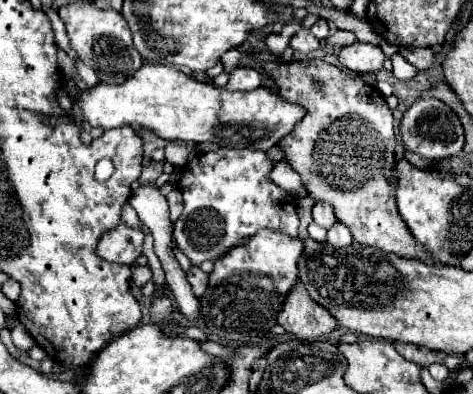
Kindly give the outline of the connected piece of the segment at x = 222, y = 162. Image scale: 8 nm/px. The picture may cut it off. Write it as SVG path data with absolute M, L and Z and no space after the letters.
M222 147L190 159L178 181L184 195L184 211L174 223L174 231L180 231L180 239L184 239L180 249L192 265L200 265L206 259L220 259L220 255L266 227L282 229L292 237L298 235L296 199L268 179L270 169L272 161L264 151L256 149Z

